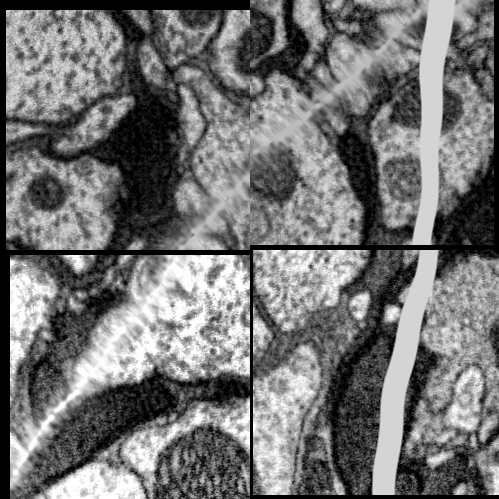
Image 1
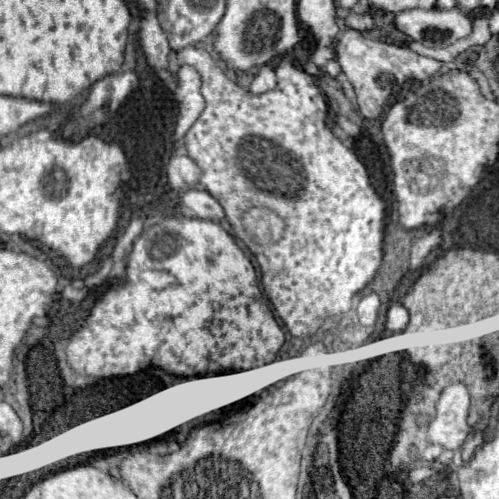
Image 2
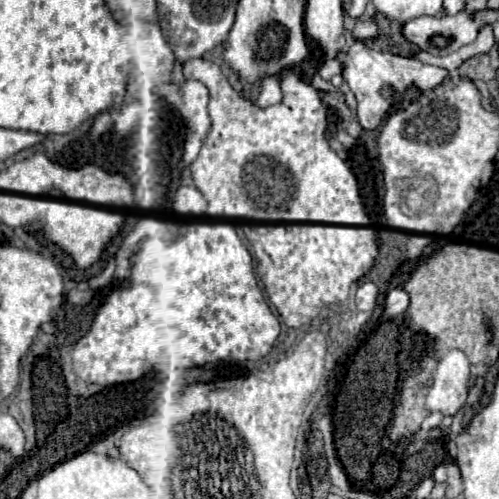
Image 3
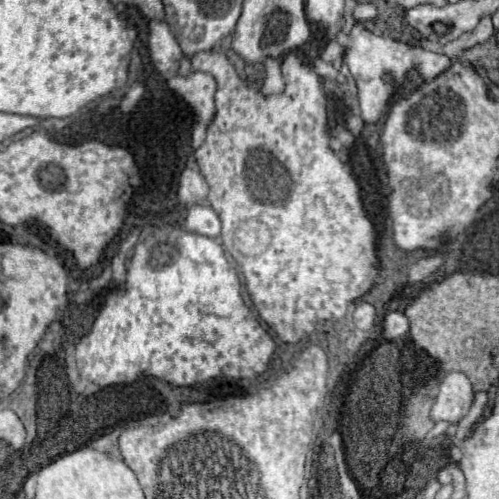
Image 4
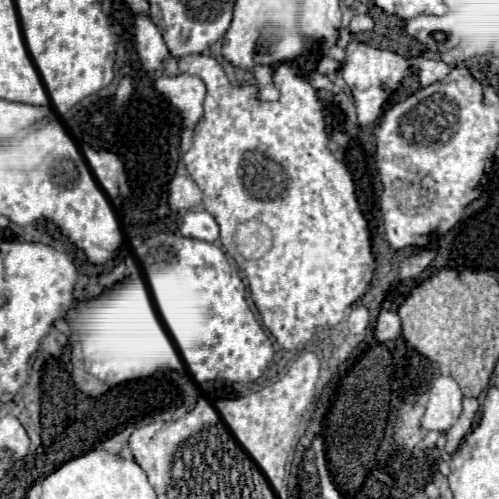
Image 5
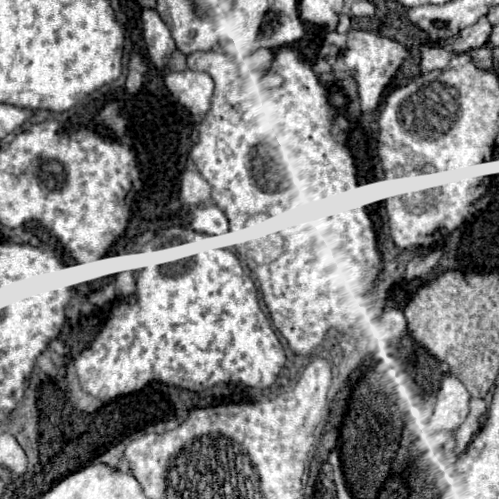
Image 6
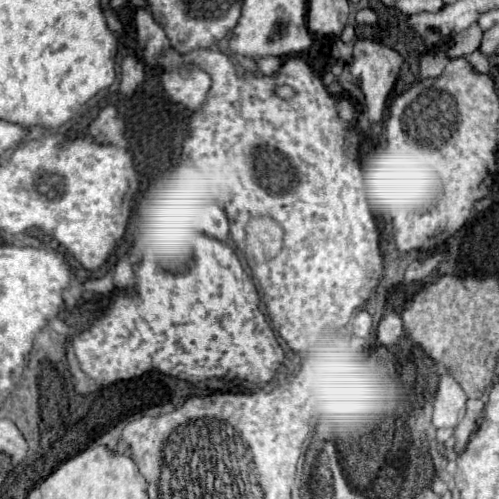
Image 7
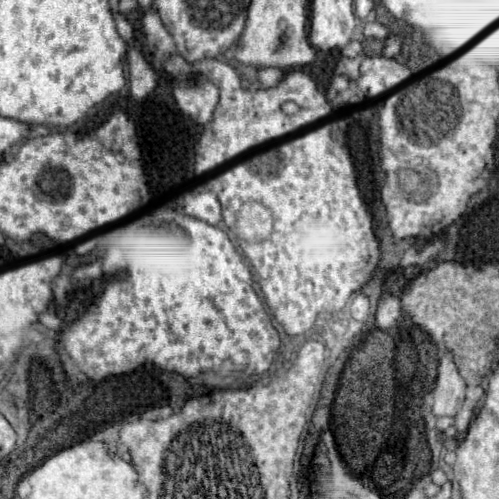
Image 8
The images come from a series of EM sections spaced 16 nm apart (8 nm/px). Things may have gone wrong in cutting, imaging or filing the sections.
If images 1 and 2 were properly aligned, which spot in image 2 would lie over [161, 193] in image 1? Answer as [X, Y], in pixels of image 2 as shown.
[157, 171]

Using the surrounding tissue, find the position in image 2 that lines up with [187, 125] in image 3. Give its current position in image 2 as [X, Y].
[181, 103]

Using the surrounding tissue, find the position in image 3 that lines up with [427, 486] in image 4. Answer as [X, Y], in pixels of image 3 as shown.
[423, 481]

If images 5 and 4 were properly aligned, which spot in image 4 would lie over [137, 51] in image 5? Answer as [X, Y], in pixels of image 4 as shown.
[150, 53]

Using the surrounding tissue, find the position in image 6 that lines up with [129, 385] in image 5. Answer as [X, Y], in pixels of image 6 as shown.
[122, 400]

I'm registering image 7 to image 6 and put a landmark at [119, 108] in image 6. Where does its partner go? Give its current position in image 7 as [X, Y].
[113, 113]

